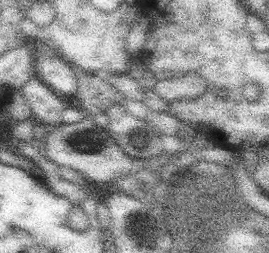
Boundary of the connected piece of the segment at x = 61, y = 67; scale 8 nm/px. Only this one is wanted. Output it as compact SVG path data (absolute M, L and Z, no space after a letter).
M40 49L36 53L34 65L36 65L36 75L48 87L52 87L64 99L74 99L74 93L78 91L78 81L68 61L64 61L60 55L48 53L46 49Z

